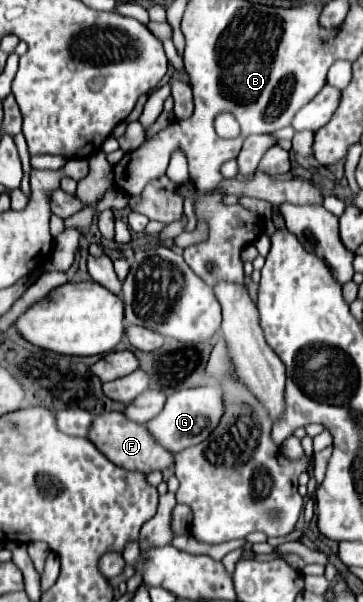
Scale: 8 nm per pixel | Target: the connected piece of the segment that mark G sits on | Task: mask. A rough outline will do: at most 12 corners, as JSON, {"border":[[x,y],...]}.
{"border":[[221,388],[171,394],[147,422],[171,454],[203,442],[223,416]]}

